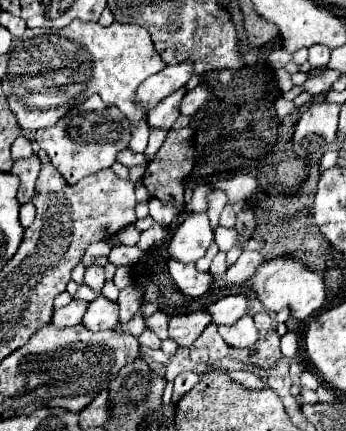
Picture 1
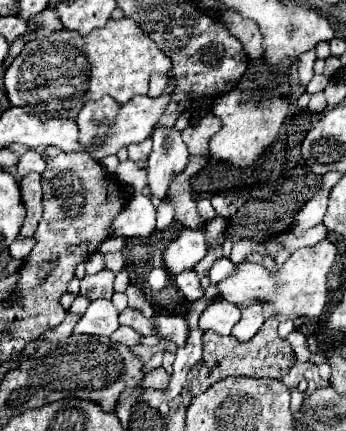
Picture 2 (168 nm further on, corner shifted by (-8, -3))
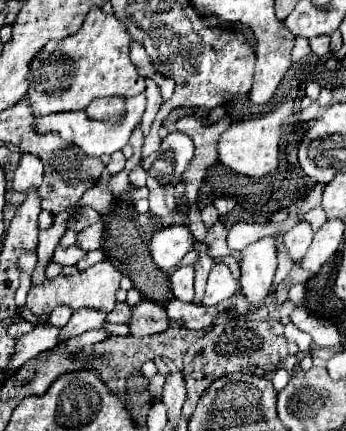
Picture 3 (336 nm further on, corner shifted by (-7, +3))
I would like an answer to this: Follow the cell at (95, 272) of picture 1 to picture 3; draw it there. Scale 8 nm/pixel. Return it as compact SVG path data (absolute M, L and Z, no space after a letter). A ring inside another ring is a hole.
M105 260L105 262L99 262L99 264L95 264L83 272L77 272L73 276L45 280L41 286L33 286L27 294L25 308L31 310L35 316L49 314L59 304L67 304L73 310L99 308L99 310L111 312L115 308L115 292L119 288L119 280L121 280L121 272L109 260Z

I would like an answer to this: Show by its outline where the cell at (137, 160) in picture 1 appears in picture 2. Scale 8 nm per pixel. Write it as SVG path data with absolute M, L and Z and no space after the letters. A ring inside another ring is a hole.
M146 138L146 140L140 142L140 144L132 144L132 146L127 147L127 150L128 158L130 158L132 162L144 160L144 158L148 158L148 154L150 154L150 150L152 150L152 138Z

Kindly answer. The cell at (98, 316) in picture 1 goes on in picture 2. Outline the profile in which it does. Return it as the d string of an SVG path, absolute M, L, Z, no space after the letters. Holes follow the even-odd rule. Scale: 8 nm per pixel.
M96 300L82 314L72 334L86 336L110 336L118 328L118 310L110 300Z

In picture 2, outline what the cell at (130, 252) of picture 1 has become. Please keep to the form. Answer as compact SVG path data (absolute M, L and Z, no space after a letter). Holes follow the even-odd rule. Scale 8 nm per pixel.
M114 252L114 254L104 254L104 268L112 272L120 272L124 268L124 254Z

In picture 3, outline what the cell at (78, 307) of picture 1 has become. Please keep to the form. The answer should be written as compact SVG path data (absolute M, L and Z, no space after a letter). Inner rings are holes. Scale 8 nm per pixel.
M37 324L31 332L23 334L15 342L15 354L11 354L11 362L7 364L7 372L15 372L21 368L27 360L39 356L45 350L51 350L57 344L61 328L51 326L51 324Z

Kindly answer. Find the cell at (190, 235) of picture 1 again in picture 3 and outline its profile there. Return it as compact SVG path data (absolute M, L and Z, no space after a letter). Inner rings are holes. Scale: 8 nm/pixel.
M169 226L153 236L149 250L155 264L161 270L169 272L189 250L193 250L193 236L187 226Z

